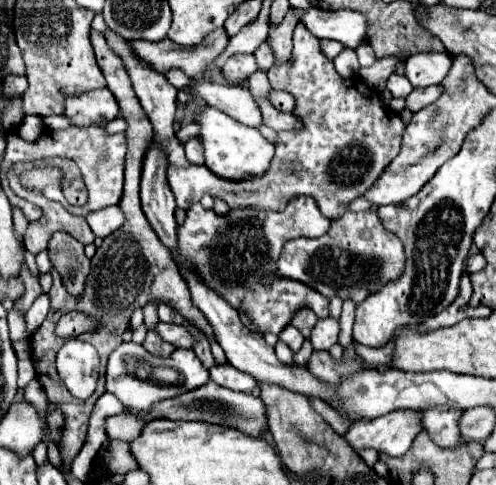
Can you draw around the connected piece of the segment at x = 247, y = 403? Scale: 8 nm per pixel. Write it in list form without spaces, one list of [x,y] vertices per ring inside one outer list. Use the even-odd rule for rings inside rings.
[[[209,380],[201,388],[193,388],[193,392],[183,392],[181,396],[173,396],[169,400],[161,400],[161,404],[153,404],[149,412],[133,412],[131,408],[125,408],[127,414],[135,414],[137,418],[151,422],[157,418],[167,418],[167,420],[199,420],[199,422],[209,422],[217,426],[227,426],[245,432],[247,436],[261,438],[267,428],[267,408],[261,398],[247,394],[247,392],[233,392],[229,388],[223,388]]]

